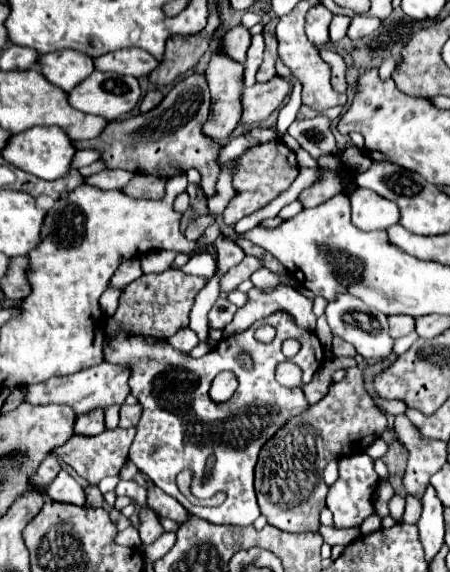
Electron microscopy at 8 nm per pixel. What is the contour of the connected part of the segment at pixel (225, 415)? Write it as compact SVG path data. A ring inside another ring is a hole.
M275 313L269 319L263 319L263 321L255 323L255 325L251 325L245 333L221 339L201 359L193 359L193 357L189 357L185 353L179 353L167 341L153 339L153 337L129 337L129 335L121 333L117 339L113 339L109 345L105 345L105 359L109 363L121 363L121 365L129 365L131 367L131 379L129 379L131 395L135 395L139 399L141 407L143 407L143 415L141 415L141 419L137 423L137 435L135 435L133 445L129 449L129 459L159 489L163 489L167 495L175 497L191 515L201 517L201 519L211 521L211 523L221 523L221 525L251 525L259 517L259 505L257 505L255 491L253 491L253 467L257 463L259 449L263 447L265 441L271 439L271 435L275 435L283 427L283 423L289 417L299 415L299 413L303 413L309 407L309 403L303 397L303 389L301 387L291 387L289 389L289 387L283 387L281 383L277 383L277 379L275 379L275 367L277 367L277 363L285 361L285 355L281 353L281 343L285 339L289 339L289 337L297 337L301 341L301 351L291 361L301 367L301 371L303 371L303 383L309 383L311 377L313 377L313 373L321 367L321 343L319 343L319 339L317 339L315 333L299 329L287 313ZM263 323L269 323L269 325L273 325L277 329L277 337L269 345L263 345L263 343L255 341L255 337L253 337L255 329L259 325L263 325ZM239 351L249 351L251 353L251 357L255 361L255 369L253 371L243 371L239 367L239 363L235 359L235 355ZM221 371L233 371L235 377L237 377L237 381L239 381L239 387L237 387L235 397L231 397L229 401L225 401L225 403L213 403L209 399L207 391L209 391L209 385L215 379L215 375L221 373ZM209 455L215 455L217 463L213 467L209 483L203 485L201 483L201 475L203 475L203 469L205 469L205 459ZM183 469L189 469L191 475L193 475L193 479L191 479L191 491L193 491L193 495L197 495L197 493L199 495L215 495L217 491L223 491L227 495L225 503L219 505L219 507L215 507L215 509L195 507L195 505L187 503L187 499L179 493L177 483L175 483L177 473L181 473Z

